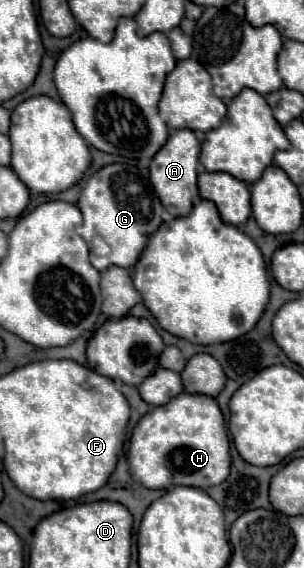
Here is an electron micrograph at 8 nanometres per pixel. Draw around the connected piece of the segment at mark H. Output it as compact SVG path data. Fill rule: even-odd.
M180 393L166 405L154 407L132 431L128 465L132 479L148 489L220 485L230 473L230 441L218 403L208 395Z

